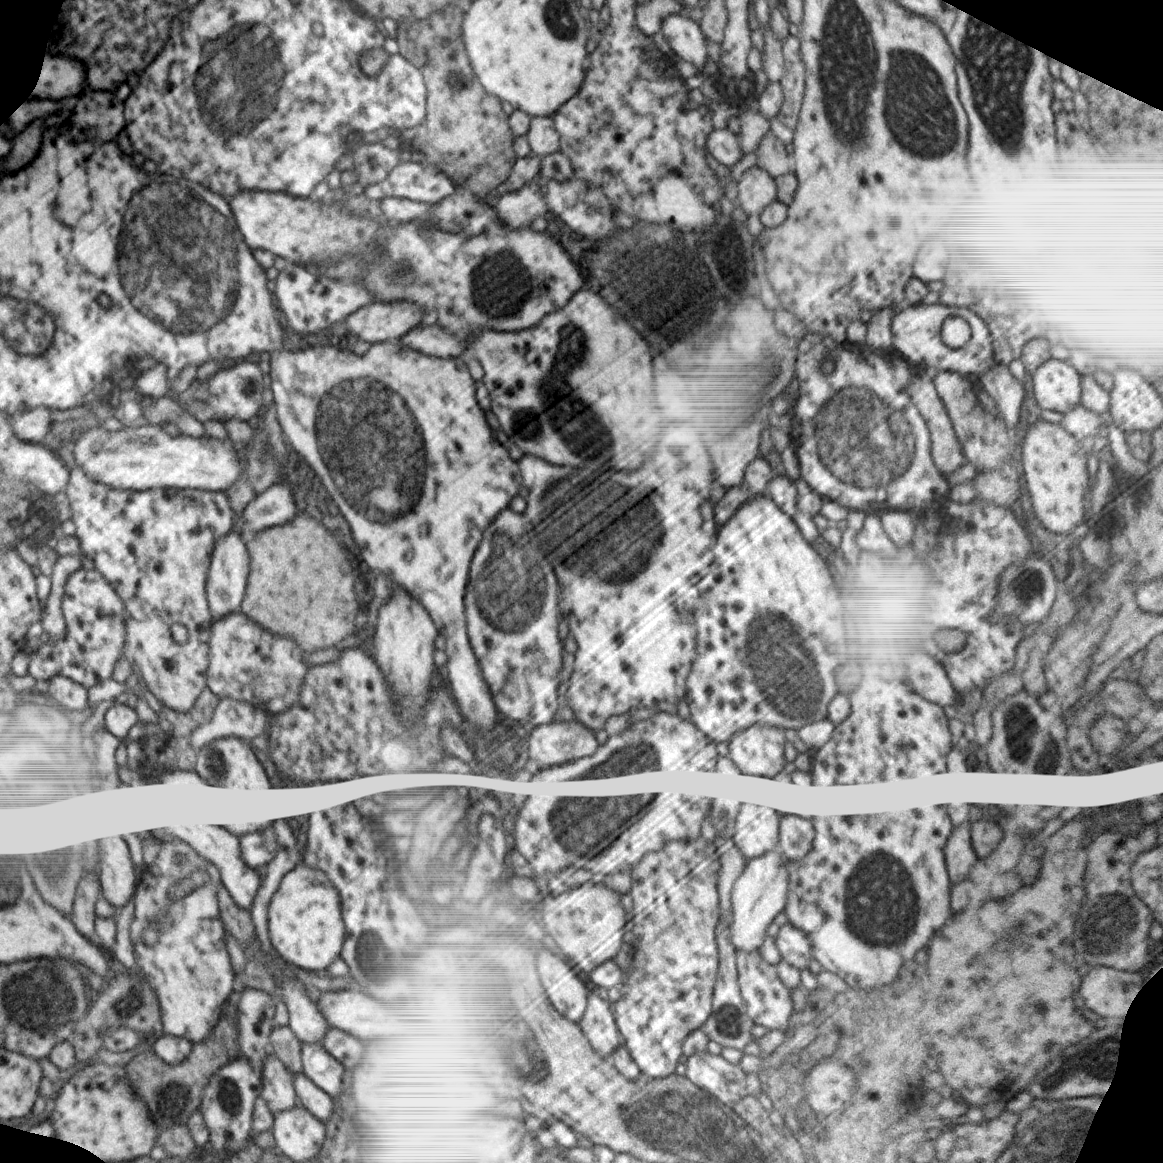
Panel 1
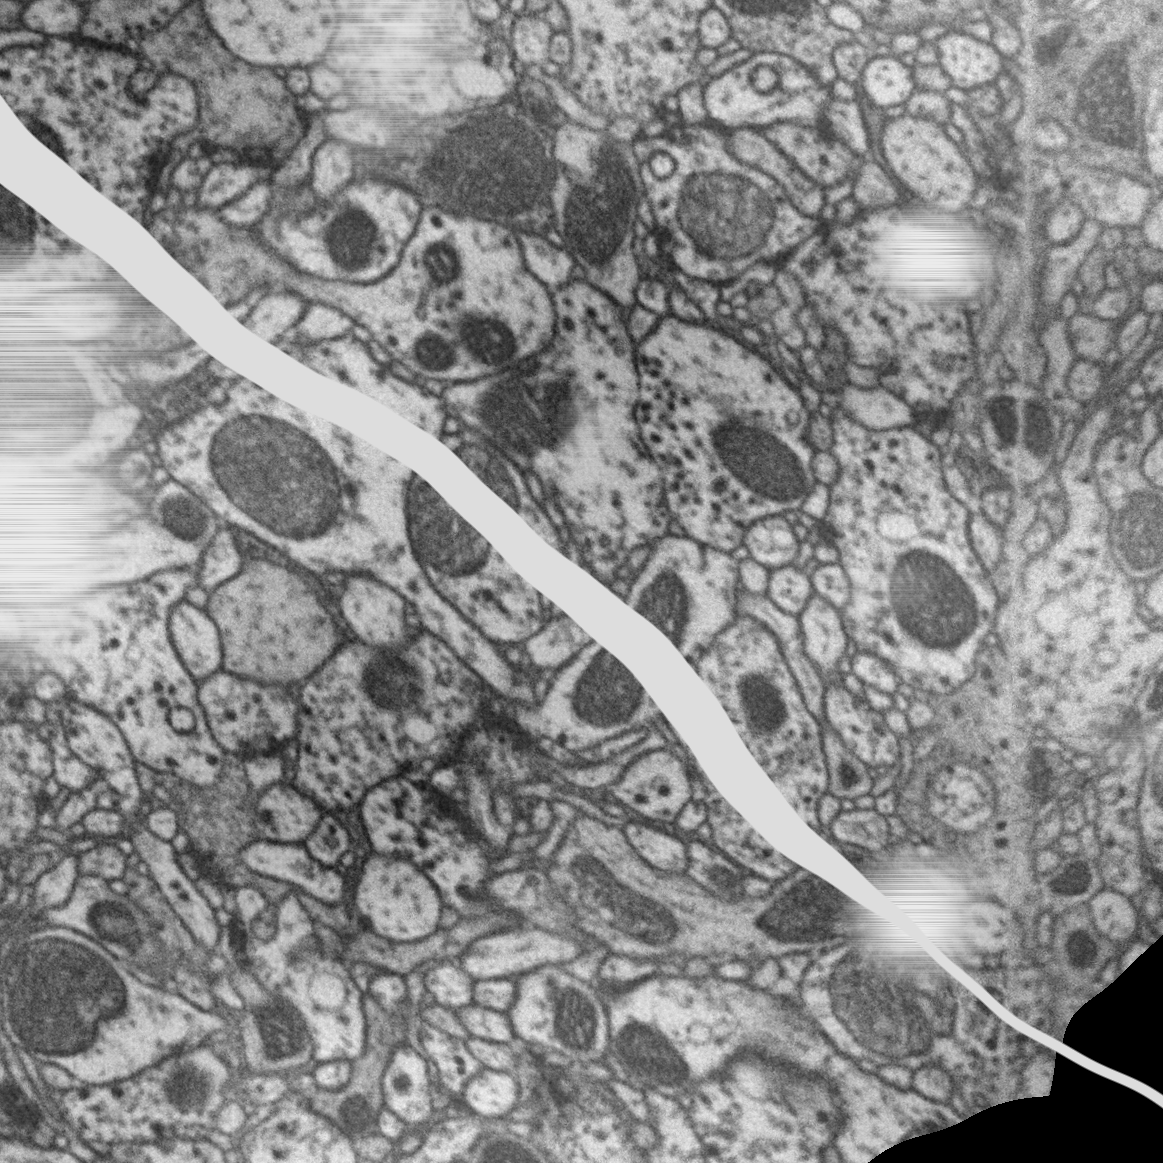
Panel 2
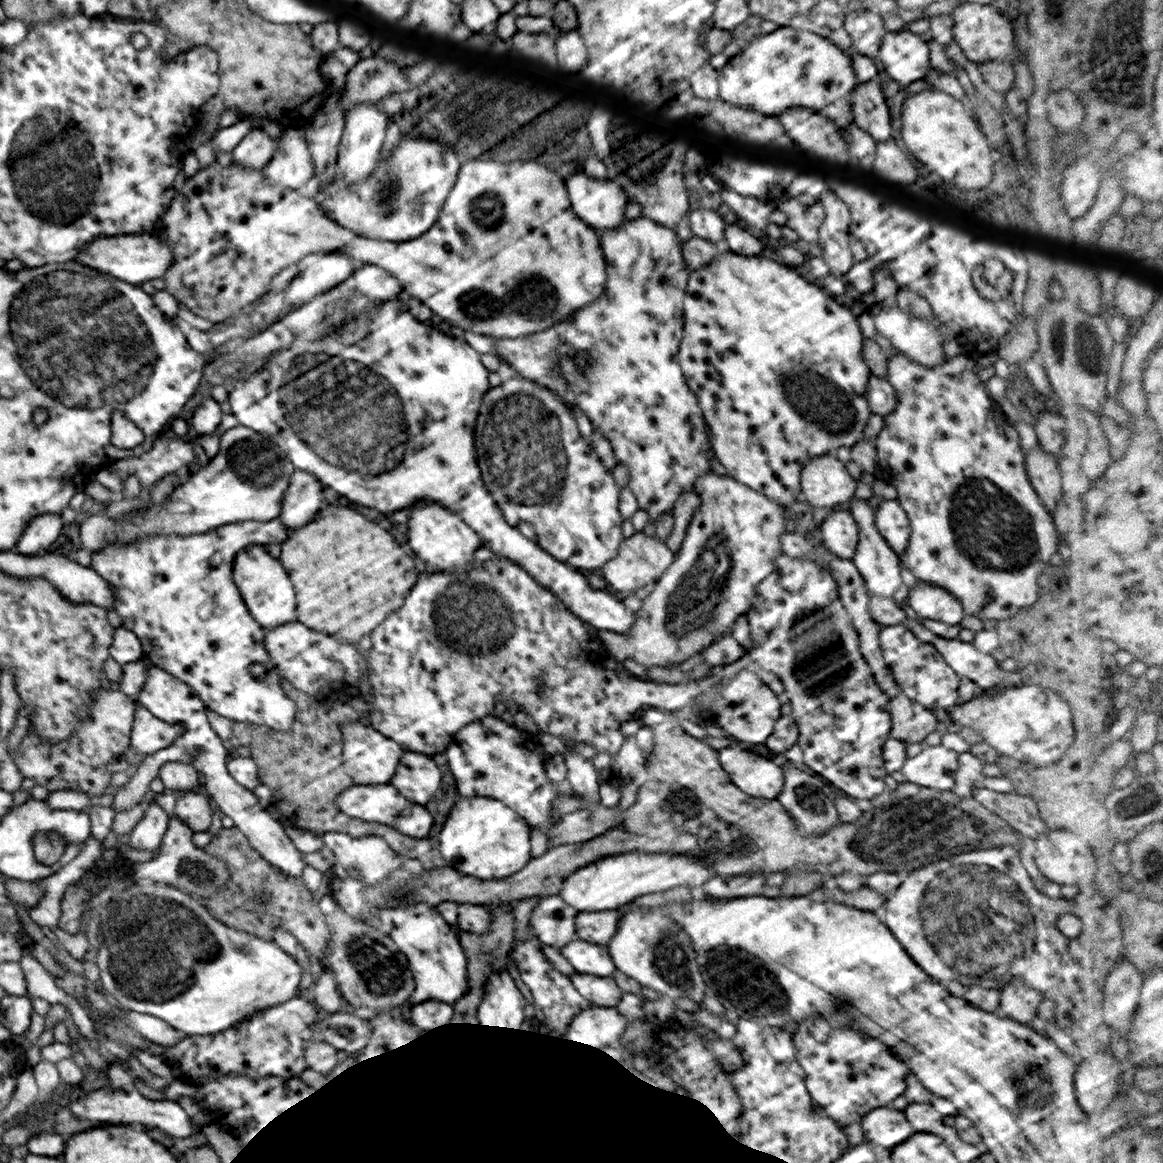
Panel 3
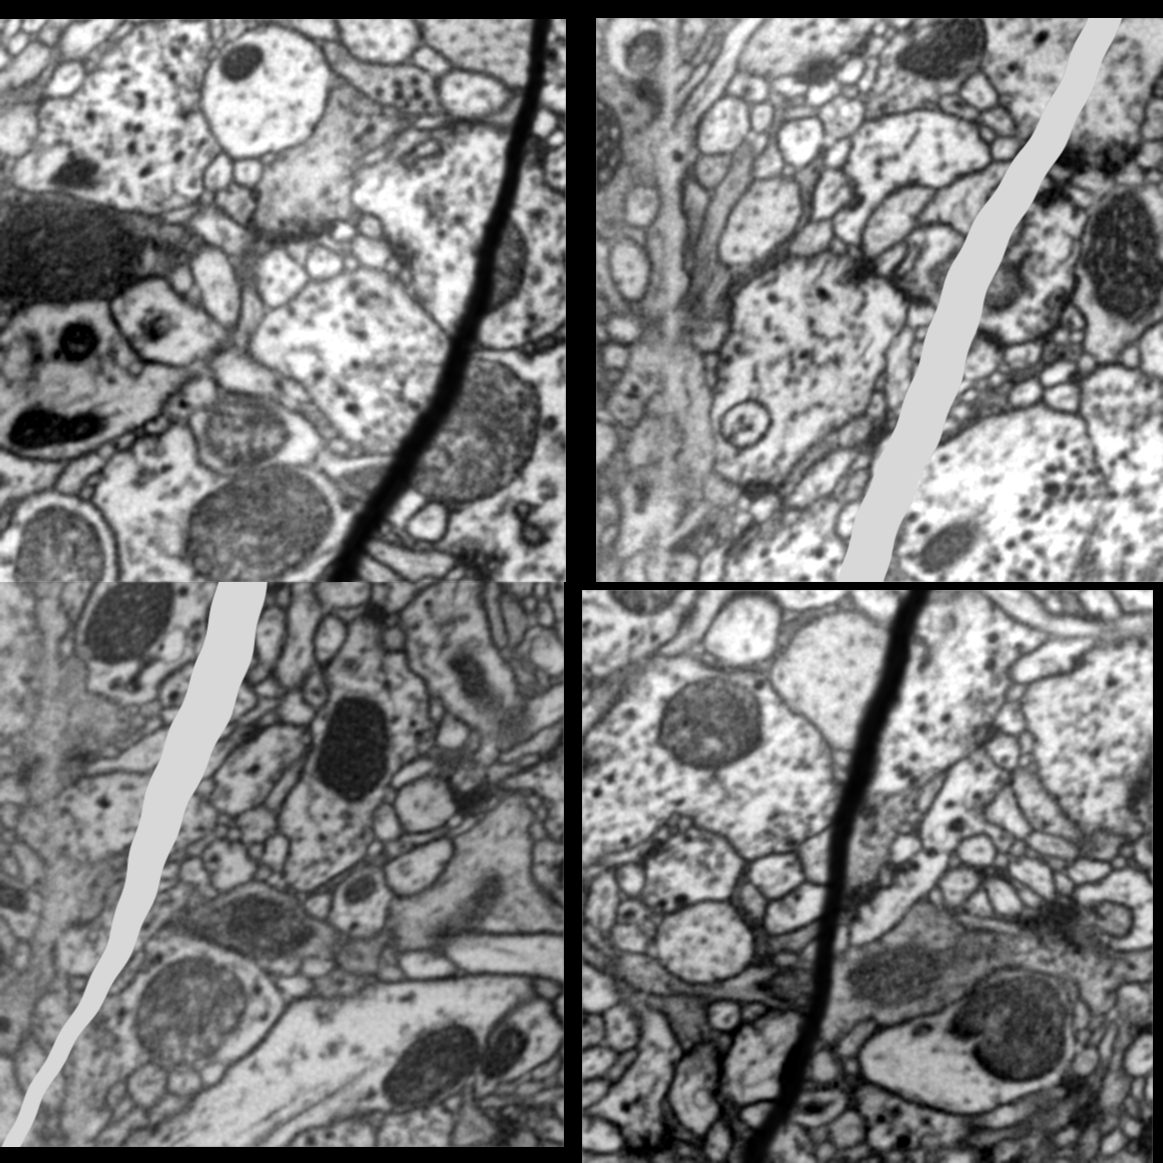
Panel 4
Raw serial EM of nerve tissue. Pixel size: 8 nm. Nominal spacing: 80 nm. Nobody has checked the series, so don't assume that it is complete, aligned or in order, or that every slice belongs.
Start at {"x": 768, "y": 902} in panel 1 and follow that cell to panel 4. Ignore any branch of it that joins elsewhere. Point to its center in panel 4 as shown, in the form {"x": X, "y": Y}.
{"x": 296, "y": 659}

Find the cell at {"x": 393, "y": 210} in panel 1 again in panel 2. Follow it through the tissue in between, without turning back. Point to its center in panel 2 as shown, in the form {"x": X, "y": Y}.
{"x": 252, "y": 207}

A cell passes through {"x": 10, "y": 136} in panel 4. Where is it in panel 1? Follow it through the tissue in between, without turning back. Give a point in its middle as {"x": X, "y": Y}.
{"x": 757, "y": 189}

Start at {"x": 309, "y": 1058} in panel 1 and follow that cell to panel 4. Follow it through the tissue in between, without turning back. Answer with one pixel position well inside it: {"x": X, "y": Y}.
{"x": 591, "y": 1063}

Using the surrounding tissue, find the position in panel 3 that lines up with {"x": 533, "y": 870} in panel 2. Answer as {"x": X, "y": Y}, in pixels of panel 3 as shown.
{"x": 622, "y": 797}

